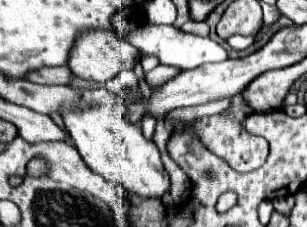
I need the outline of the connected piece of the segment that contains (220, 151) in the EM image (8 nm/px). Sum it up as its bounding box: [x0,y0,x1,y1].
[165,94,269,172]

